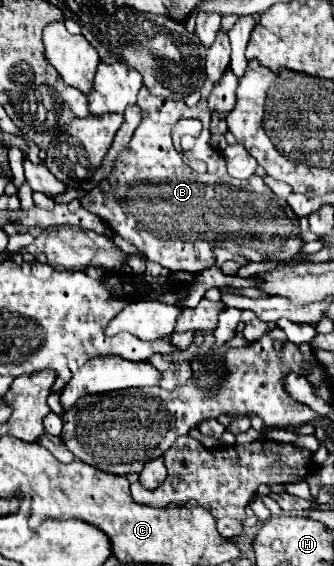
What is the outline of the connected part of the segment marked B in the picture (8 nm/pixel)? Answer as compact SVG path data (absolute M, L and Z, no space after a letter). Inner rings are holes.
M146 86L138 92L142 122L138 124L126 152L126 178L118 180L114 174L114 188L110 190L110 210L104 206L104 192L90 192L82 198L82 206L104 218L110 228L124 240L136 244L140 252L168 268L170 272L198 274L214 266L214 248L226 248L234 254L258 254L258 260L286 262L294 258L304 240L300 238L300 222L284 198L272 192L250 192L236 184L224 168L224 160L208 160L204 174L194 172L174 148L170 130L180 118L198 118L210 122L206 100L194 108L182 100L164 100L152 96ZM154 178L154 184L150 182ZM148 182L148 186L144 186Z

